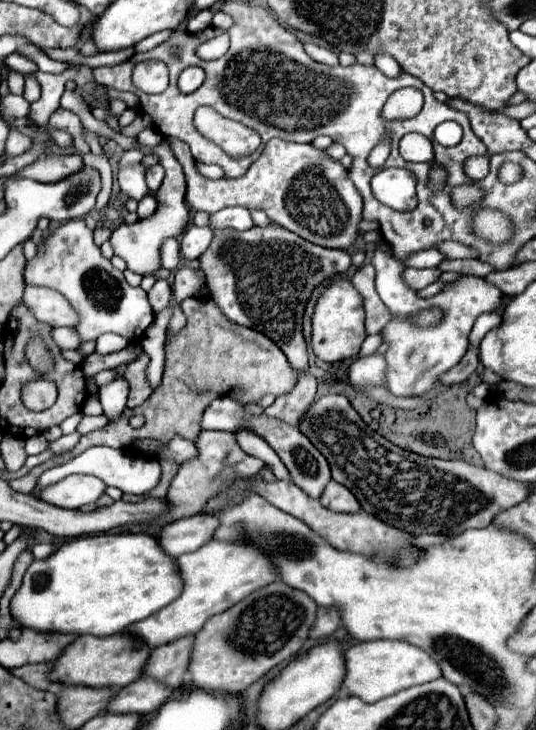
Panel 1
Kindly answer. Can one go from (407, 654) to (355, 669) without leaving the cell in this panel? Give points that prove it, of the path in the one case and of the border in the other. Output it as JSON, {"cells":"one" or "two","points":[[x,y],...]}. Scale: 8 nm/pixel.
{"cells":"one","points":[[383,665]]}

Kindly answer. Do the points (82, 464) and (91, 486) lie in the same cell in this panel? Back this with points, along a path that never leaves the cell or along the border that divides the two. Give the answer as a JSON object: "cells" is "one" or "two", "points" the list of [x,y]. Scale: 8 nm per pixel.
{"cells":"two","points":[[38,495],[44,487],[55,485],[62,481],[62,479],[77,474],[98,477],[107,486]]}

